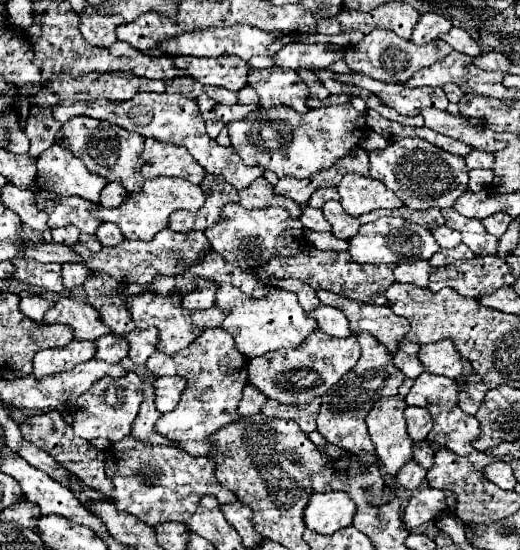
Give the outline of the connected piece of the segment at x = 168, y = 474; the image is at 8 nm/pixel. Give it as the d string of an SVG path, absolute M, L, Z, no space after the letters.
M122 438L112 442L106 450L106 476L114 486L114 504L120 512L138 516L148 526L156 526L164 520L186 522L198 506L202 496L214 496L220 504L236 502L236 494L230 492L214 478L214 462L206 456L190 456L176 446L148 446L138 438Z

